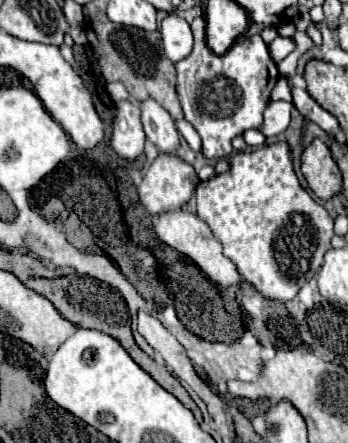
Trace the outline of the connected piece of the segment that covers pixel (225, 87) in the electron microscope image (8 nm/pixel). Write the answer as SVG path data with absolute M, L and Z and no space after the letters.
M194 18L190 28L194 34L194 48L188 58L176 62L176 90L184 110L184 118L190 120L190 124L202 138L202 154L206 158L220 160L232 154L230 142L234 136L240 136L248 128L262 126L262 112L280 74L260 34L236 40L226 54L216 56L206 44L204 18Z

